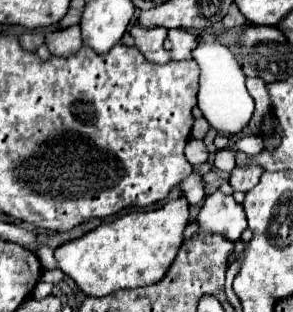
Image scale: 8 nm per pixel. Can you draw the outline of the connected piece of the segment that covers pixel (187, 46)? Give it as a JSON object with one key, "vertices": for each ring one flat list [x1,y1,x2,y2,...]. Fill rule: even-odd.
{"vertices":[[170,29,168,39,172,41,172,59,190,59,190,51,198,45,196,35,186,29]]}

